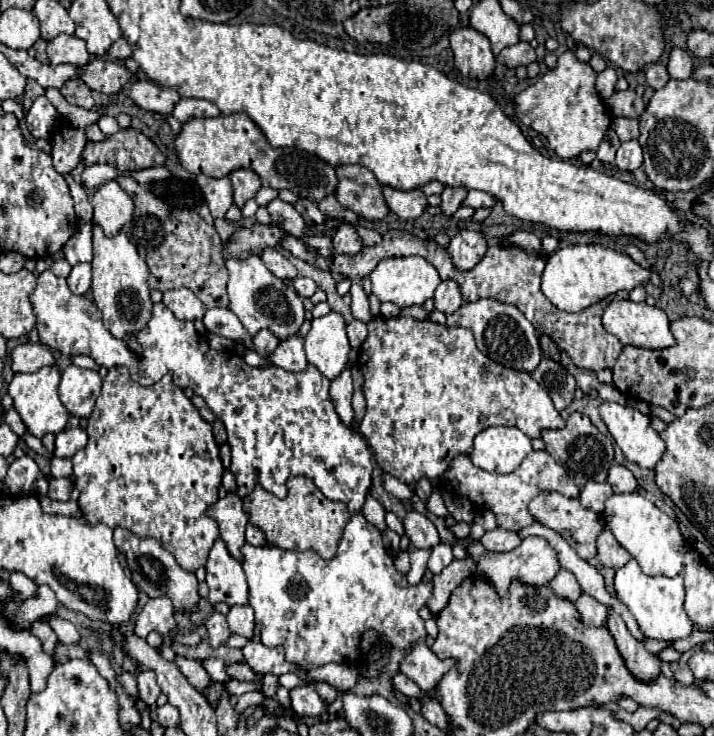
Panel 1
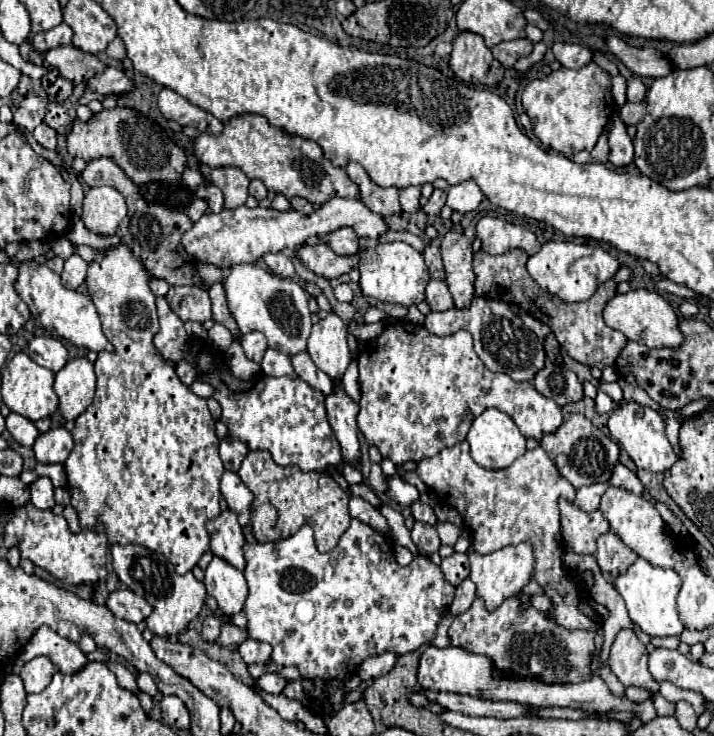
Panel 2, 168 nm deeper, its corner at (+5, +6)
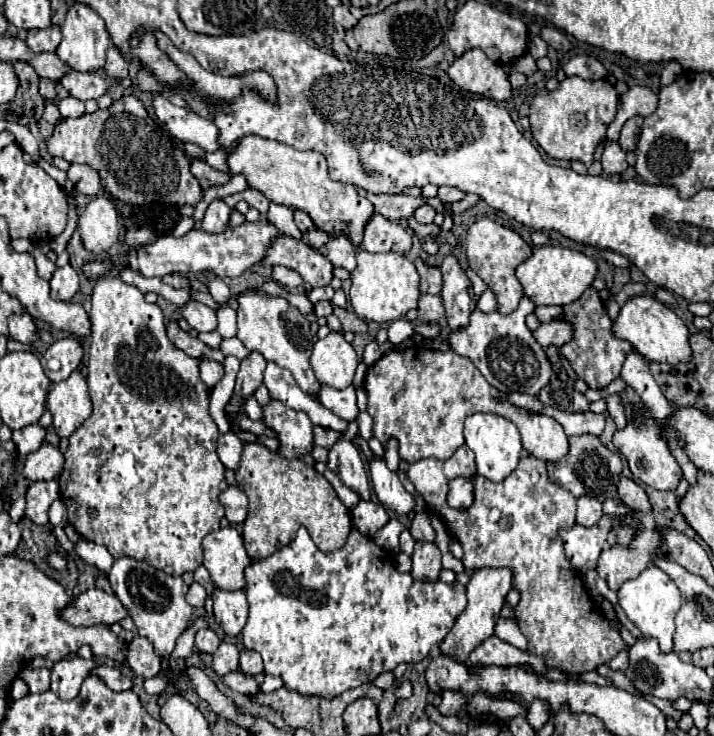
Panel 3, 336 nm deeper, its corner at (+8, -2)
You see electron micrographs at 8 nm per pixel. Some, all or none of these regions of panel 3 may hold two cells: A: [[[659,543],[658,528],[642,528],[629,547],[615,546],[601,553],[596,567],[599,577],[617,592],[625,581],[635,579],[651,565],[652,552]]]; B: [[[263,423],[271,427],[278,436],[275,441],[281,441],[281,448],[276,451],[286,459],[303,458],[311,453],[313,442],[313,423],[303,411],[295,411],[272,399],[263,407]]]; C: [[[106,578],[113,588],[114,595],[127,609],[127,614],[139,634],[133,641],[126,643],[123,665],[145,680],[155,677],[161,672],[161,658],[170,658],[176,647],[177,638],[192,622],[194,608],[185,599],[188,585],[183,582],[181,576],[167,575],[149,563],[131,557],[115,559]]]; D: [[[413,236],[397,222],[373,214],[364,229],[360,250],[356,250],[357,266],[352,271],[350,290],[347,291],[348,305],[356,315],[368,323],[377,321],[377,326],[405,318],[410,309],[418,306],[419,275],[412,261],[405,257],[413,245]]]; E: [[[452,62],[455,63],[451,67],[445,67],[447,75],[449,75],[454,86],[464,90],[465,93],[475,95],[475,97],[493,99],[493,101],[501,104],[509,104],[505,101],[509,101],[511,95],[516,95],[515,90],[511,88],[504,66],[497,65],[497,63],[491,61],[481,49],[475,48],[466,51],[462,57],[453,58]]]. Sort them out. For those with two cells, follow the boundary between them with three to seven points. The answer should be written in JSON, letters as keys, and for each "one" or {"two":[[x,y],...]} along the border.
{"A":"one","B":"one","C":{"two":[[139,636],[144,636],[151,643],[154,652],[162,657]]},"D":{"two":[[360,250],[391,252],[404,255]]},"E":"one"}

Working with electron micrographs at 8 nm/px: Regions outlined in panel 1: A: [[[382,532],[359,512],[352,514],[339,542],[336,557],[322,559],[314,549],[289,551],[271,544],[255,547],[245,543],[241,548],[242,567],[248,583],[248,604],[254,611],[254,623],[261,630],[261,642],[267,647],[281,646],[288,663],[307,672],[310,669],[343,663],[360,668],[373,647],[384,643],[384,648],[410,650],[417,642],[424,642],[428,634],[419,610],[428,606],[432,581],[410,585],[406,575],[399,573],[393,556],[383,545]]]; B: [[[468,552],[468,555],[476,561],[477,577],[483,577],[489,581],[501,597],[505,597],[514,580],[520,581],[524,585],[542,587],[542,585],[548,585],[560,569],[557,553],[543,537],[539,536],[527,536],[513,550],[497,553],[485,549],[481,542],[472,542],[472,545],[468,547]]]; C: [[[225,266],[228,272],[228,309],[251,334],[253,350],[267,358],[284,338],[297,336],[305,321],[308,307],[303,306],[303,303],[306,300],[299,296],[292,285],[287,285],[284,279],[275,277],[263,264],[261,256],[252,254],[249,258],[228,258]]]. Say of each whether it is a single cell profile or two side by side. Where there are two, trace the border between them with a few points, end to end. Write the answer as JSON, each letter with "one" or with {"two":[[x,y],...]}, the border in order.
{"A":"one","B":"one","C":{"two":[[252,336],[261,328],[267,328],[279,342]]}}

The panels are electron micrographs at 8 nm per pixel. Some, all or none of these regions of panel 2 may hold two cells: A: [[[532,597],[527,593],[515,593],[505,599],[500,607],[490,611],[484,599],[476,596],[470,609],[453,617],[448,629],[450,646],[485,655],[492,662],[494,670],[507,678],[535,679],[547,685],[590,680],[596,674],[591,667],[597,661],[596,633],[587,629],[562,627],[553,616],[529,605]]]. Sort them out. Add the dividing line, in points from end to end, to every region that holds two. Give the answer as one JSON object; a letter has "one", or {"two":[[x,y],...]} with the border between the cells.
{"A":"one"}

